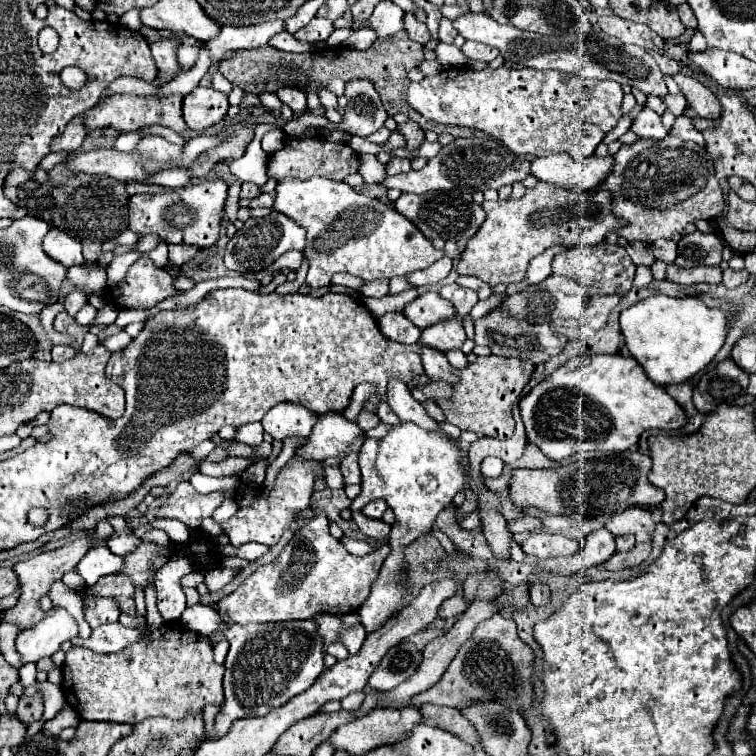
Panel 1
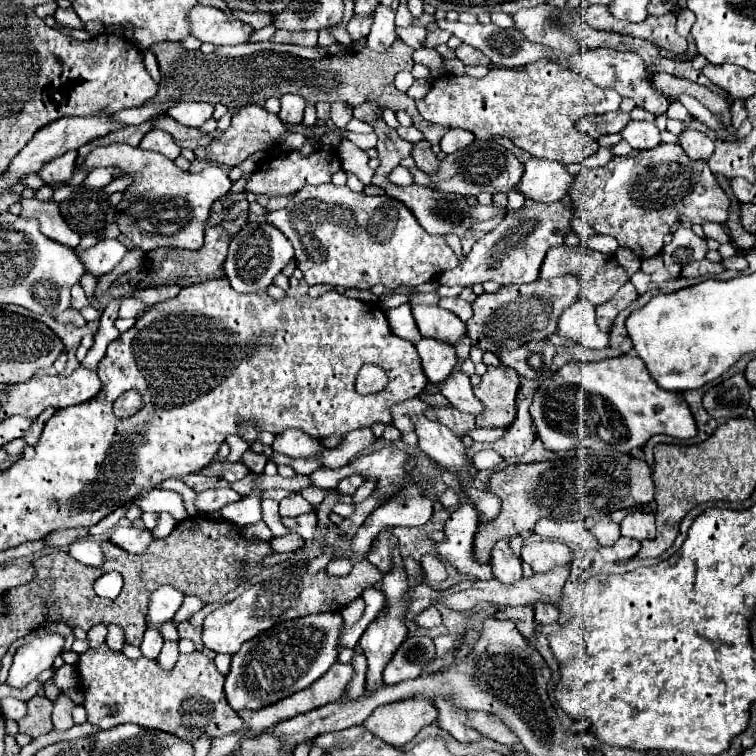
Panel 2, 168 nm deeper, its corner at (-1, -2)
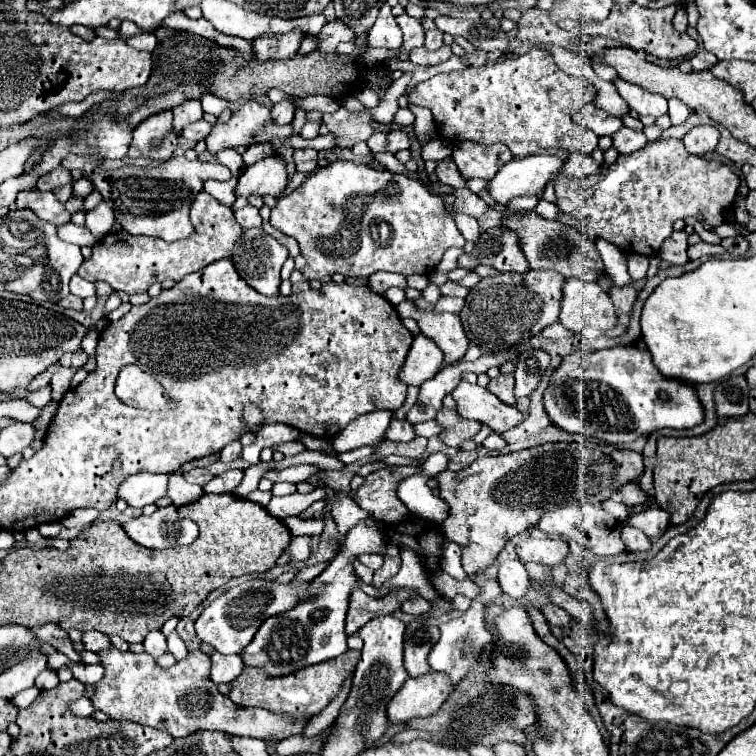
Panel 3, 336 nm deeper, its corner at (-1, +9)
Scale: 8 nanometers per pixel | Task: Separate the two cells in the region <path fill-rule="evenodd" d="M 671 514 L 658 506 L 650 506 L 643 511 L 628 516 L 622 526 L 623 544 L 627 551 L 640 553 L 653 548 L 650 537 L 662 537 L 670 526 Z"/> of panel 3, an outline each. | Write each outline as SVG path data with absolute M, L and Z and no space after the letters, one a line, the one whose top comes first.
M650 506L643 511L628 516L626 524L645 533L647 537L662 537L670 526L671 514L658 506Z
M624 523L622 526L623 544L627 547L627 551L632 551L633 553L640 553L641 551L649 551L653 548L650 537L647 537L645 533L642 533L639 529L635 527L630 527L628 524Z

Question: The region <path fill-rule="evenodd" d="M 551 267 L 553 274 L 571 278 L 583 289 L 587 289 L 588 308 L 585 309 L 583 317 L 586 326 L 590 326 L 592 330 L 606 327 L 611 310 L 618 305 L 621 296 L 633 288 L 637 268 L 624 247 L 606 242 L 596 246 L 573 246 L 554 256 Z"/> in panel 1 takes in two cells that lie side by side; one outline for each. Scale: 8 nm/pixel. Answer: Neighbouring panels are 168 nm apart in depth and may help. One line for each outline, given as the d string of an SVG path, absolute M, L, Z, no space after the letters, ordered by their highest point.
M596 244L596 246L577 245L562 252L552 260L552 272L566 276L578 282L579 286L587 289L588 297L601 297L619 294L623 296L633 288L636 266L628 252L618 244Z
M619 294L589 297L588 308L585 309L583 315L586 326L590 326L592 330L601 330L606 327L609 314L618 305L620 299Z

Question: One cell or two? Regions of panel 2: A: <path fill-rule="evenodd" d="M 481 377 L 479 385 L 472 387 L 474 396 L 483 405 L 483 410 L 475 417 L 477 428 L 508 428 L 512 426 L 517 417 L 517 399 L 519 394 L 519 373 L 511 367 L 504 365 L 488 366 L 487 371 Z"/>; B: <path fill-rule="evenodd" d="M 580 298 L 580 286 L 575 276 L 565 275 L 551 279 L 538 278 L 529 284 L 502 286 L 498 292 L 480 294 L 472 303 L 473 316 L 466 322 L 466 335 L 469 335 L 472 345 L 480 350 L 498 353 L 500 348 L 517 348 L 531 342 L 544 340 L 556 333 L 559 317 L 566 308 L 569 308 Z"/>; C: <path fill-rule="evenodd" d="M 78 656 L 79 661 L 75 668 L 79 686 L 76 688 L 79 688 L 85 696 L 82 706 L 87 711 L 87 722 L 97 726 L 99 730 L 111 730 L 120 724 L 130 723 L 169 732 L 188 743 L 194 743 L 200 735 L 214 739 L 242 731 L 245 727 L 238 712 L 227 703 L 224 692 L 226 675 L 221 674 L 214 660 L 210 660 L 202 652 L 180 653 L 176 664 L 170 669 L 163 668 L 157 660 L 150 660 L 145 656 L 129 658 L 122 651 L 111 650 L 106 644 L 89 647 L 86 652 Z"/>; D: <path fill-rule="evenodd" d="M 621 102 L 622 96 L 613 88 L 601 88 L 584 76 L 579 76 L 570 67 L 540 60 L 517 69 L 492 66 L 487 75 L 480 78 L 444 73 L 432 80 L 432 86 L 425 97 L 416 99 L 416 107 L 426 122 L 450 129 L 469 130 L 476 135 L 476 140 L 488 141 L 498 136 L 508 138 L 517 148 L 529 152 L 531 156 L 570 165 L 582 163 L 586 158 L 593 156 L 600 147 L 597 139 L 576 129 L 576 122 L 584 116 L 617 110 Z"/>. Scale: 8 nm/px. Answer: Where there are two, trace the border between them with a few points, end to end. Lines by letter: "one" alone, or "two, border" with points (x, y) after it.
A: one
B: one
C: one
D: one

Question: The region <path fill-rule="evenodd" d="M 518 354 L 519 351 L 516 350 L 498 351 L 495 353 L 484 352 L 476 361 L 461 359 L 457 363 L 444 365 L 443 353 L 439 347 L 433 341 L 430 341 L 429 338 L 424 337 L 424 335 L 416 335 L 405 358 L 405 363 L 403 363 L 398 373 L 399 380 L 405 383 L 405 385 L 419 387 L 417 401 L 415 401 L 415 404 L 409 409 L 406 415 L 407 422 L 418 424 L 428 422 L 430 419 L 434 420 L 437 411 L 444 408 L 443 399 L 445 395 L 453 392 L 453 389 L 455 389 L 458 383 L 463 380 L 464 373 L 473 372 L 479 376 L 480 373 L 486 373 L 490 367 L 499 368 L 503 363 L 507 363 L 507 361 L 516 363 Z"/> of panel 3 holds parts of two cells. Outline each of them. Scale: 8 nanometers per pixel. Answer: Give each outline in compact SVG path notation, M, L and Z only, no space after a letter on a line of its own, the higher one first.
M416 335L407 353L405 363L401 366L398 378L405 385L419 387L435 376L444 366L443 353L429 338Z
M506 350L495 353L484 352L476 361L461 359L457 363L444 365L435 376L424 381L419 386L419 395L415 404L406 415L407 422L418 424L435 419L437 411L443 407L445 395L451 394L458 383L463 380L463 374L473 372L477 376L486 373L490 367L499 368L507 361L516 363L519 351Z

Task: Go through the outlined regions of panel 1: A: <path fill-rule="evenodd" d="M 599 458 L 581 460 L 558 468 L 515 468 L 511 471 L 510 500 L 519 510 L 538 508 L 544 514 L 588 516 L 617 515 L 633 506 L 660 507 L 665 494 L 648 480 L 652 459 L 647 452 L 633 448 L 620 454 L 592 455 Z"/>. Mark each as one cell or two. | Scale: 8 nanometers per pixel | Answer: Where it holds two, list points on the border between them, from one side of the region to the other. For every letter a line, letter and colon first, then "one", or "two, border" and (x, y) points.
A: one

